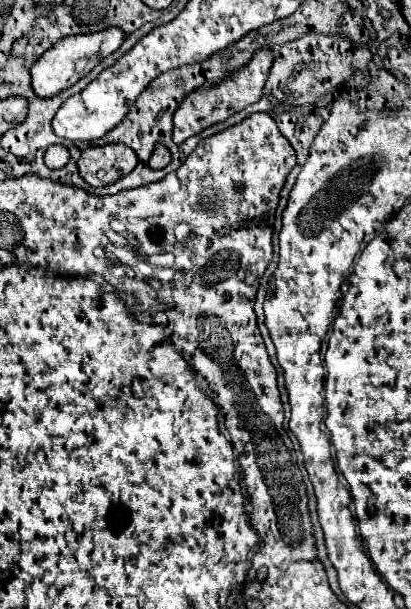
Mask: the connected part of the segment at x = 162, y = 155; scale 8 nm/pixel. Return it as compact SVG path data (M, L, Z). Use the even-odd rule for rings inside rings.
M155 147L153 155L151 155L151 159L149 159L149 167L151 167L151 169L163 169L163 167L169 165L169 161L171 161L169 151L167 151L165 147Z

